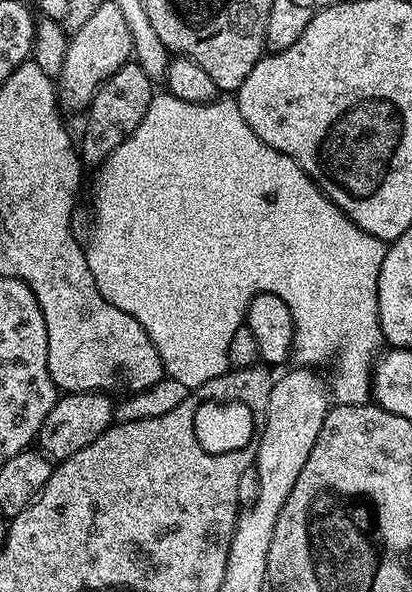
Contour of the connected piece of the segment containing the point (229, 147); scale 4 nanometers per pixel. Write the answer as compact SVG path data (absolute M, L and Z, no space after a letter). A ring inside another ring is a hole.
M169 92L155 93L154 98L148 104L148 112L144 112L144 120L140 120L140 124L135 128L133 134L129 134L126 137L124 144L120 144L120 148L110 153L102 161L102 165L97 167L95 174L98 175L94 178L94 215L90 218L90 227L86 230L86 238L84 234L84 249L86 259L88 260L88 268L92 268L92 280L96 280L96 288L100 292L100 296L104 296L104 300L108 300L108 304L120 308L120 312L128 312L128 316L132 316L140 324L140 328L144 328L144 332L148 332L152 344L156 344L156 348L162 357L162 369L165 377L171 378L172 380L180 380L180 384L184 384L188 388L203 386L204 384L208 384L208 380L212 380L216 376L226 373L230 366L230 361L228 360L228 344L232 344L232 335L245 323L248 304L258 294L272 292L276 296L280 296L280 300L284 300L284 304L288 304L288 308L294 317L293 361L306 368L319 368L318 366L324 365L325 362L334 362L334 386L332 382L333 401L343 406L361 406L371 397L372 371L376 365L376 359L379 357L380 351L384 346L382 329L378 323L378 277L380 276L380 264L384 264L387 243L381 242L380 239L372 236L368 232L364 232L364 228L357 226L339 206L332 204L332 200L328 200L326 193L302 171L300 164L296 164L296 160L292 160L272 148L268 148L268 144L264 144L264 140L260 140L260 136L256 136L252 132L252 128L248 128L248 124L244 124L244 116L240 116L240 108L238 107L237 101L230 99L229 102L226 98L229 97L222 96L215 101L205 102L204 104L188 104L188 100L180 100L176 96L169 94Z

